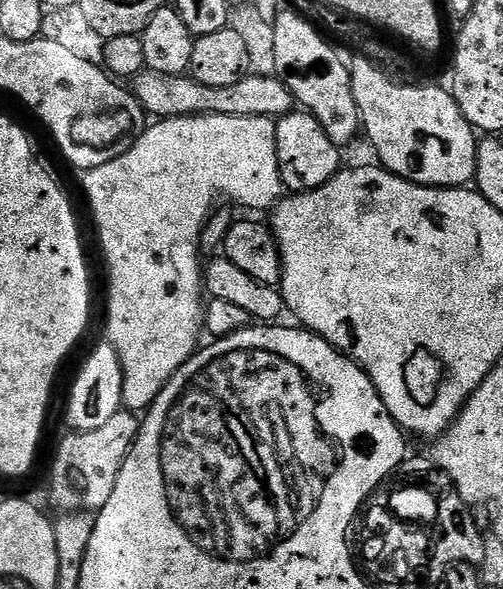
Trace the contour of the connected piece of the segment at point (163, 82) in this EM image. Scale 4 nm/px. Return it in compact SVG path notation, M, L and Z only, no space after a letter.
M147 70L135 77L130 84L136 101L142 105L149 117L173 120L179 116L233 116L234 118L254 118L263 116L279 118L293 111L292 91L275 74L242 77L234 86L202 86L191 75L163 76Z

